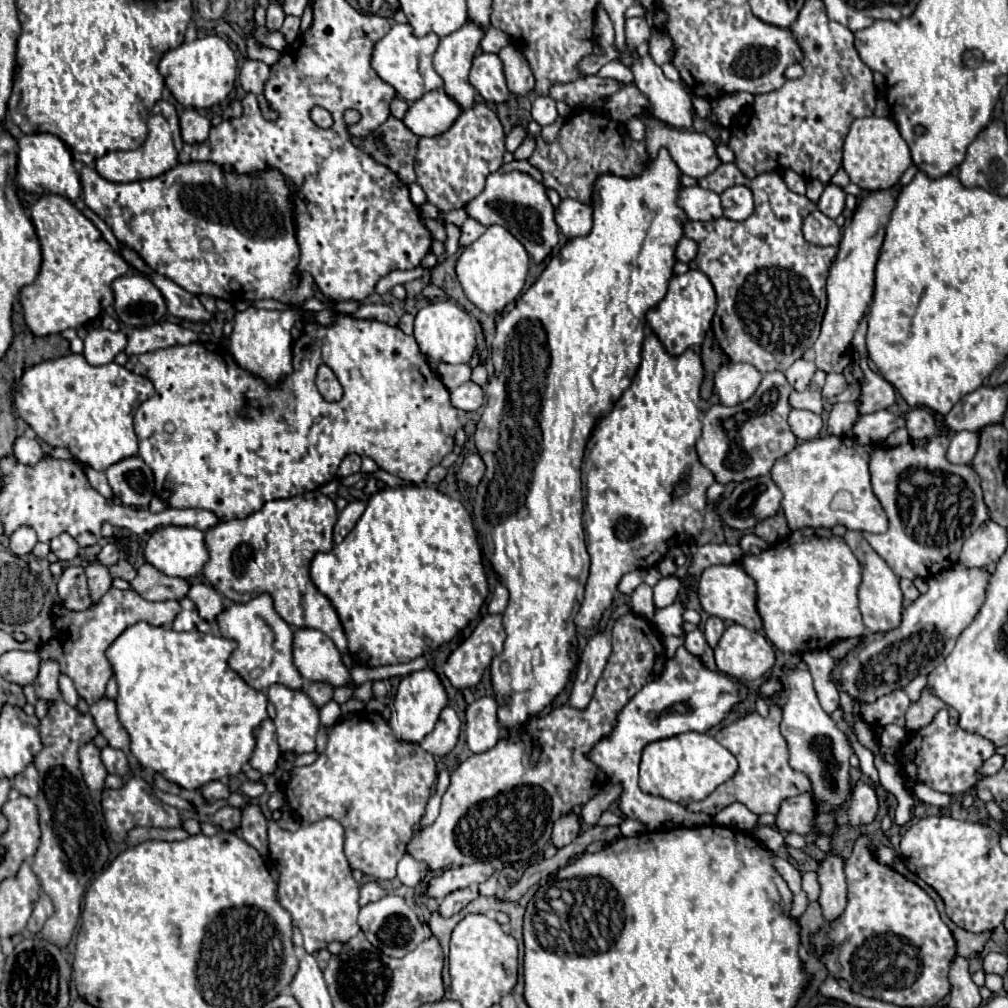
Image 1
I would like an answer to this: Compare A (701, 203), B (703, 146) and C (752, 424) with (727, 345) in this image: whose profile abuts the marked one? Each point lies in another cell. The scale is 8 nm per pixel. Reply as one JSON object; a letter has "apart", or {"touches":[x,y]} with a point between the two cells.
{"A":{"touches":[704,221]},"B":{"touches":[709,173]},"C":{"touches":[774,370]}}

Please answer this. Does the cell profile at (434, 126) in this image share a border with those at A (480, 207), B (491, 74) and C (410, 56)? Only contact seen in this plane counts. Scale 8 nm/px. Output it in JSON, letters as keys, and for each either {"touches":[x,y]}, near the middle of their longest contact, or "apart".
{"A":"apart","B":"apart","C":{"touches":[425,93]}}

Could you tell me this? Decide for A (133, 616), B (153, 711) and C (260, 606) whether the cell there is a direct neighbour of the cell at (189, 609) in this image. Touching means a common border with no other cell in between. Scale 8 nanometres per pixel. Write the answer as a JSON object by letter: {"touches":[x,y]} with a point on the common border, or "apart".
{"A":{"touches":[177,614]},"B":{"touches":[182,630]},"C":"apart"}

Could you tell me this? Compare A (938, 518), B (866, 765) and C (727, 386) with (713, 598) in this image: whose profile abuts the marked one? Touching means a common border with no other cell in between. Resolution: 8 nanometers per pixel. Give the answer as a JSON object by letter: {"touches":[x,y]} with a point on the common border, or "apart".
{"A":"apart","B":"apart","C":"apart"}

